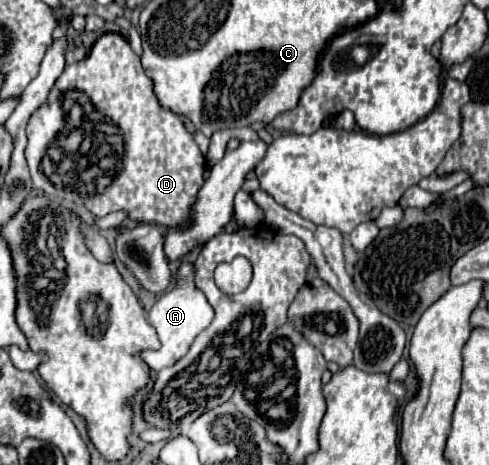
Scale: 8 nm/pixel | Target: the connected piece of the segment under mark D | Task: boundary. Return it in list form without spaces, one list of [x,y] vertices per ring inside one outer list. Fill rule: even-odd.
[[[104,34],[100,36],[92,52],[62,72],[62,76],[52,86],[48,100],[30,116],[28,122],[28,146],[26,146],[26,162],[30,168],[30,178],[36,190],[44,190],[46,194],[54,196],[60,190],[64,196],[62,200],[70,200],[74,204],[84,204],[94,216],[106,216],[116,210],[126,210],[128,216],[136,222],[154,222],[158,226],[174,226],[188,218],[188,208],[194,202],[206,170],[206,158],[200,152],[198,144],[194,142],[192,134],[182,128],[182,120],[168,110],[158,106],[158,100],[152,92],[152,82],[146,78],[138,56],[130,48],[128,40],[120,34]],[[68,90],[82,90],[94,104],[94,108],[110,118],[124,136],[124,158],[120,160],[120,170],[114,172],[110,184],[104,186],[106,190],[106,204],[104,194],[98,196],[92,188],[98,184],[88,184],[84,192],[76,192],[74,188],[62,186],[56,188],[50,184],[50,178],[42,172],[42,158],[48,146],[54,142],[54,136],[64,126],[64,110],[62,98]]]

